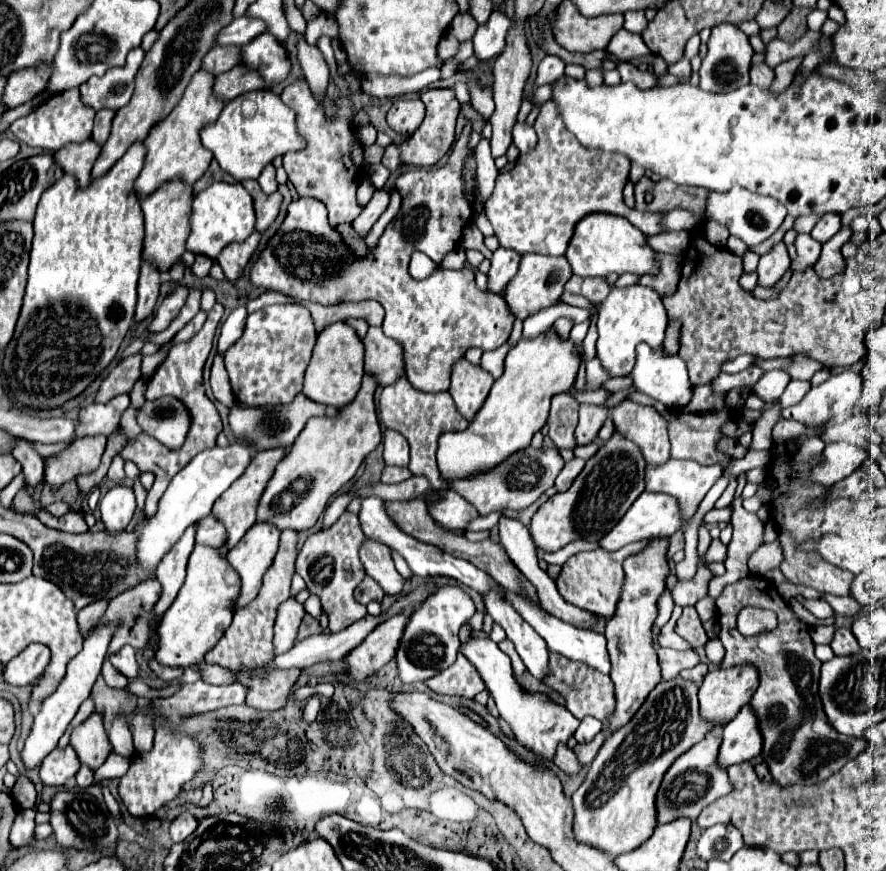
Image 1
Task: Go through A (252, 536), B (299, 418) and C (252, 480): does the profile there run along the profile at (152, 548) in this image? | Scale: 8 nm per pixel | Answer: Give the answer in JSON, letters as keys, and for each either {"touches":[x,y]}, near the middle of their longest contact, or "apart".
{"A":"apart","B":{"touches":[246,443]},"C":{"touches":[232,483]}}

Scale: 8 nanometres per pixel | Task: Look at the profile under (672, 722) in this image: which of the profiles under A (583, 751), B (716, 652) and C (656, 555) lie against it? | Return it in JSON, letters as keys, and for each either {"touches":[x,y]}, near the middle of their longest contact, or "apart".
{"A":{"touches":[597,751]},"B":"apart","C":{"touches":[636,710]}}

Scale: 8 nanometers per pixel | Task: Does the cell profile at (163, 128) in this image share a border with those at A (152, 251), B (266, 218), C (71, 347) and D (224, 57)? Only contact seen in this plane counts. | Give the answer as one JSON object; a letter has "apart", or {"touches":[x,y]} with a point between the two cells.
{"A":{"touches":[166,183]},"B":"apart","C":{"touches":[140,172]},"D":{"touches":[207,72]}}

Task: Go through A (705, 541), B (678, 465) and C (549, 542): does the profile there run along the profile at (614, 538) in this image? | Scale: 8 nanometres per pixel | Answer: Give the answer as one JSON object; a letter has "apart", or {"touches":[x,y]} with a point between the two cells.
{"A":"apart","B":{"touches":[674,497]},"C":{"touches":[621,517]}}

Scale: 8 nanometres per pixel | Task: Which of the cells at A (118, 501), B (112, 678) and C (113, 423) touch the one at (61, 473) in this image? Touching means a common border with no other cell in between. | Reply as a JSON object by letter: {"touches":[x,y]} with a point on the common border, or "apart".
{"A":"apart","B":"apart","C":{"touches":[93,435]}}

